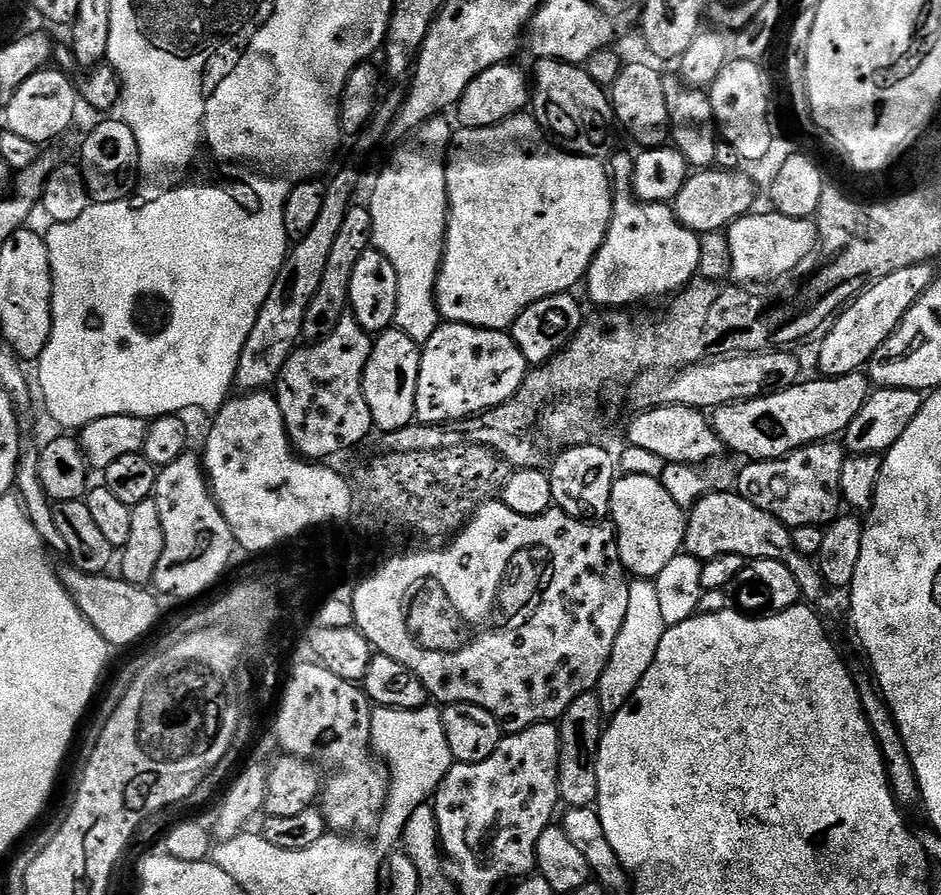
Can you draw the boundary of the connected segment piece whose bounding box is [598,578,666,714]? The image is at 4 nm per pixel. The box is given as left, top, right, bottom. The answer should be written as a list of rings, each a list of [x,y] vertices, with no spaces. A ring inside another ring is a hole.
[[[636,578],[629,583],[628,589],[630,606],[626,609],[626,622],[622,622],[622,630],[618,630],[618,642],[614,642],[610,662],[604,667],[598,685],[600,708],[606,714],[614,714],[620,709],[634,694],[642,678],[646,678],[646,670],[650,670],[658,654],[658,646],[662,642],[666,627],[655,583],[648,578]]]

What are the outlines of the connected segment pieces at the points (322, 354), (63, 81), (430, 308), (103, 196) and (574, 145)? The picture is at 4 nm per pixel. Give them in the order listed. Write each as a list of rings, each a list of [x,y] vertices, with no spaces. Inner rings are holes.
[[[346,314],[326,339],[297,347],[286,362],[274,385],[274,395],[282,410],[288,441],[299,455],[324,462],[327,456],[336,456],[368,440],[374,425],[364,397],[364,367],[372,342],[373,337],[351,314]]]
[[[45,70],[34,74],[30,78],[26,78],[26,82],[22,82],[22,86],[18,86],[18,90],[7,100],[6,108],[8,108],[8,124],[7,131],[26,138],[26,142],[34,142],[37,146],[48,146],[51,140],[56,140],[72,123],[76,120],[76,100],[78,104],[78,88],[72,85],[72,80],[63,71]]]
[[[444,118],[427,120],[426,123],[424,123],[424,125],[422,125],[421,128],[416,129],[414,133],[414,141],[416,140],[416,144],[405,143],[403,146],[400,146],[400,147],[405,146],[405,148],[398,149],[397,152],[393,154],[392,161],[390,161],[389,164],[386,165],[385,168],[381,170],[380,177],[377,178],[376,185],[374,185],[372,188],[372,201],[370,202],[367,201],[366,204],[368,213],[370,214],[370,218],[372,219],[372,248],[375,249],[375,251],[380,252],[386,258],[390,258],[390,266],[394,266],[394,274],[398,274],[398,310],[396,311],[395,327],[399,328],[402,334],[406,334],[416,344],[419,344],[421,346],[423,346],[423,344],[427,342],[427,340],[430,338],[430,334],[434,334],[434,330],[438,330],[440,328],[440,325],[442,323],[440,307],[437,306],[436,304],[436,279],[438,278],[438,274],[440,273],[440,263],[444,261],[444,235],[446,235],[448,232],[448,187],[446,186],[446,157],[452,146],[453,135],[454,135],[454,128],[451,128],[451,126],[448,125],[446,121],[444,121]]]
[[[120,118],[102,121],[85,138],[84,145],[80,148],[78,167],[84,175],[88,195],[95,203],[118,202],[131,196],[136,191],[140,174],[140,155],[134,130],[130,130],[130,126]]]
[[[542,60],[535,66],[536,80],[534,76],[530,84],[531,115],[535,116],[545,133],[556,135],[567,151],[577,156],[603,157],[603,152],[612,144],[614,129],[609,93],[600,88],[583,67],[557,60]]]

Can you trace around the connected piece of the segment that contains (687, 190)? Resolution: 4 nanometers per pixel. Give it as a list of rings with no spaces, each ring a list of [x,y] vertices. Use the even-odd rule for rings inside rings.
[[[720,166],[707,170],[696,170],[678,190],[674,201],[674,211],[678,222],[682,222],[691,232],[703,234],[727,229],[738,218],[749,215],[756,204],[756,184],[744,172],[723,172]]]

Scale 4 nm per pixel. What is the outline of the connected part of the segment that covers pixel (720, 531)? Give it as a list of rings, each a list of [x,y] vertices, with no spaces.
[[[713,490],[698,503],[693,504],[687,513],[688,525],[683,551],[689,556],[697,556],[701,562],[716,559],[720,555],[740,555],[748,562],[753,560],[790,561],[794,578],[800,583],[801,597],[809,605],[821,609],[832,608],[836,604],[830,587],[820,572],[820,566],[813,558],[803,556],[794,551],[792,531],[774,514],[754,506],[754,502],[746,502],[732,490]]]

